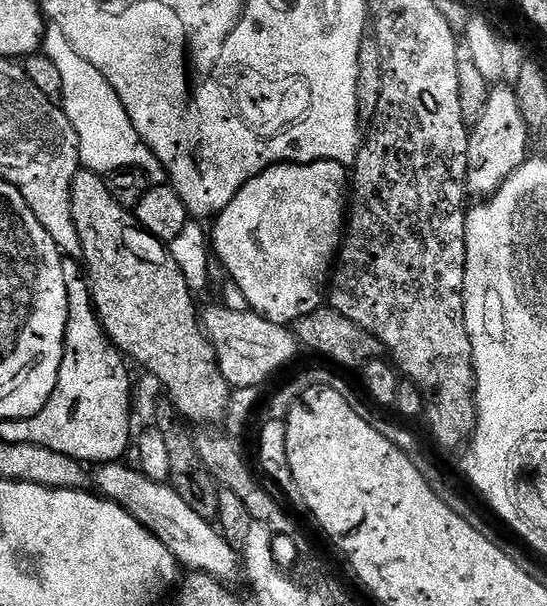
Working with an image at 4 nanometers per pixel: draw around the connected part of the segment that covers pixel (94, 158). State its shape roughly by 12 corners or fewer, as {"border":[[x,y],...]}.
{"border":[[60,26],[41,51],[57,65],[61,106],[80,164],[104,177],[167,171],[134,129],[109,81]]}

